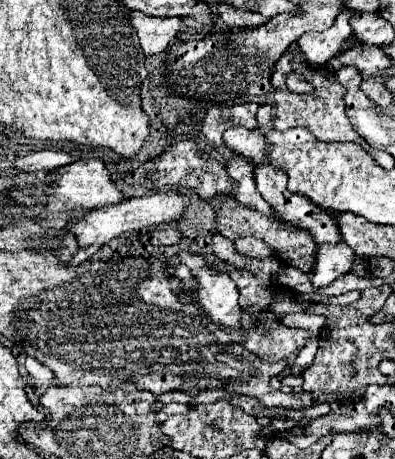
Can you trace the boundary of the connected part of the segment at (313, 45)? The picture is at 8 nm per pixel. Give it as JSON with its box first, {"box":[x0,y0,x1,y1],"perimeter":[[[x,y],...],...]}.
{"box":[298,8,352,68],"perimeter":[[[344,8],[336,20],[334,20],[334,26],[330,26],[328,30],[324,32],[306,32],[298,38],[298,46],[300,50],[304,52],[304,58],[306,62],[312,66],[312,68],[318,68],[322,66],[328,58],[340,54],[342,46],[346,42],[352,40],[352,28],[350,28],[350,18],[352,18],[352,10]]]}

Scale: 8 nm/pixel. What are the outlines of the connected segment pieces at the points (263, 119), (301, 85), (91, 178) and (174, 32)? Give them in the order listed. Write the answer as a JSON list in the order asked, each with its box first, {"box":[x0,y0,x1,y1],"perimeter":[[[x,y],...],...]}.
[{"box":[256,104,272,128],"perimeter":[[[264,104],[264,106],[260,106],[258,108],[258,112],[256,112],[256,120],[258,120],[258,126],[260,128],[268,128],[270,124],[272,124],[272,106],[270,104]]]},{"box":[286,72,314,94],"perimeter":[[[290,72],[288,78],[286,78],[288,90],[292,90],[292,92],[296,92],[296,94],[310,94],[314,88],[312,88],[310,82],[306,82],[304,78],[306,78],[306,76],[302,76],[302,74],[298,74],[298,72]]]},{"box":[48,158,128,212],"perimeter":[[[98,158],[92,160],[76,160],[64,168],[58,168],[58,180],[52,184],[50,188],[50,200],[48,200],[48,208],[52,212],[66,212],[72,208],[100,208],[100,206],[110,206],[110,204],[118,204],[122,200],[126,200],[128,196],[124,192],[120,192],[116,188],[116,184],[112,182],[106,164]]]},{"box":[130,10,186,58],"perimeter":[[[138,10],[130,12],[130,22],[136,28],[146,58],[164,52],[176,40],[176,36],[186,28],[182,18],[154,18]]]}]

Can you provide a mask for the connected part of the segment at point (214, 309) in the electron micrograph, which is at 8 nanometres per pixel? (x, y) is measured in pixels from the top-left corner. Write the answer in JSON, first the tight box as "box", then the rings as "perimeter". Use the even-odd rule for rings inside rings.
{"box":[178,250,240,330],"perimeter":[[[182,250],[178,252],[180,262],[186,264],[192,276],[198,280],[198,300],[210,318],[224,328],[240,330],[240,306],[238,288],[224,272],[214,272],[210,268],[202,250]]]}

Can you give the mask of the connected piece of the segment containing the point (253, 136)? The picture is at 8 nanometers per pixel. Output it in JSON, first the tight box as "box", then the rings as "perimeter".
{"box":[222,128,268,162],"perimeter":[[[230,128],[222,134],[224,146],[242,156],[254,156],[256,162],[266,160],[268,142],[260,130],[246,130],[246,128]]]}

